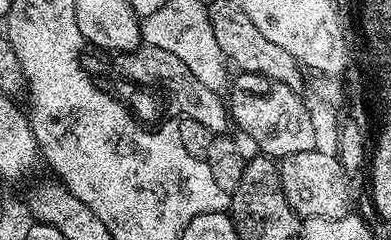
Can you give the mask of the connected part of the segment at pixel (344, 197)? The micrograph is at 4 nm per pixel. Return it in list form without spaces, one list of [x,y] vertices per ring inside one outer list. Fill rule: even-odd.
[[[321,149],[295,152],[295,156],[287,156],[279,162],[283,196],[287,196],[287,204],[291,204],[291,208],[302,220],[306,218],[339,220],[351,212],[349,206],[351,175],[344,170],[340,157],[336,153],[328,154]]]

